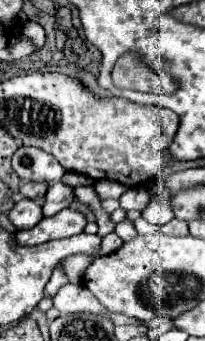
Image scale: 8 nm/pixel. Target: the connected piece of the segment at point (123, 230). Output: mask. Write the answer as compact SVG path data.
M124 219L122 223L116 225L116 233L118 233L118 237L120 237L122 241L132 241L132 237L138 235L136 229L134 229L134 225L132 225L128 219Z

